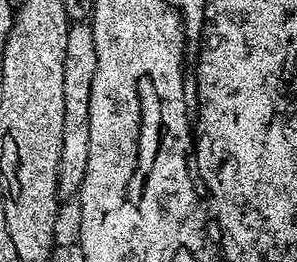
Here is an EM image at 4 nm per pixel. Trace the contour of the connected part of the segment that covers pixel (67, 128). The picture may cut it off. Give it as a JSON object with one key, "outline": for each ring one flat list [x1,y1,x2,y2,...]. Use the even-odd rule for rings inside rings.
{"outline":[[91,22,72,23,66,33,66,65,62,69,62,102,66,108,66,113,62,113,62,158,58,160,58,193,61,200,68,201,68,198,79,196,80,186,86,177,86,165,90,161,90,89,94,85,94,73,98,69,98,49,94,49,94,33,92,32]]}

